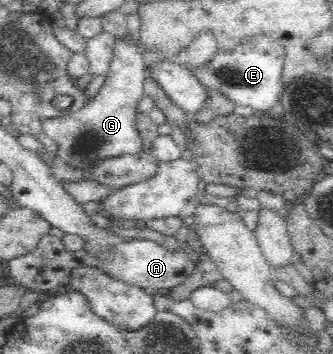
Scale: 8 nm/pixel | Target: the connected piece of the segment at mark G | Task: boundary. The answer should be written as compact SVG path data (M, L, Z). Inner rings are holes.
M117 39L110 68L98 94L77 110L45 119L43 132L57 143L49 171L53 179L61 185L94 181L90 169L107 158L117 158L125 154L136 155L141 150L137 104L145 96L144 84L146 63L134 42Z

